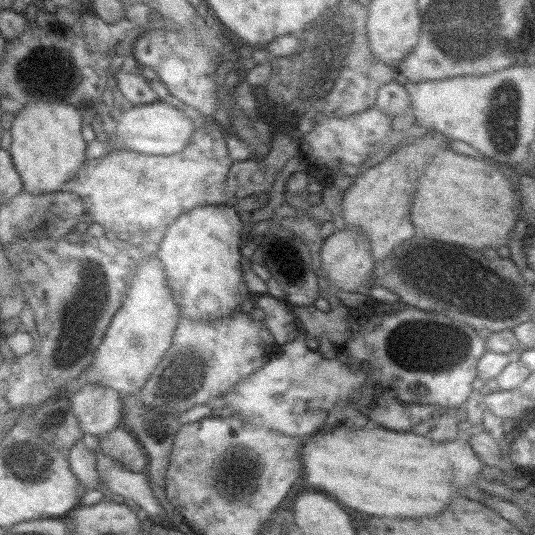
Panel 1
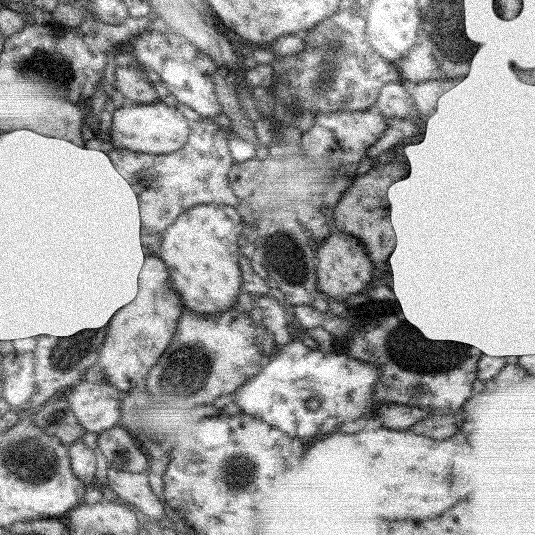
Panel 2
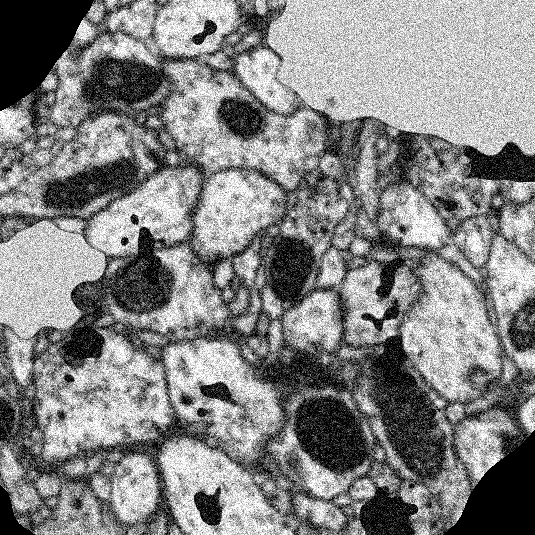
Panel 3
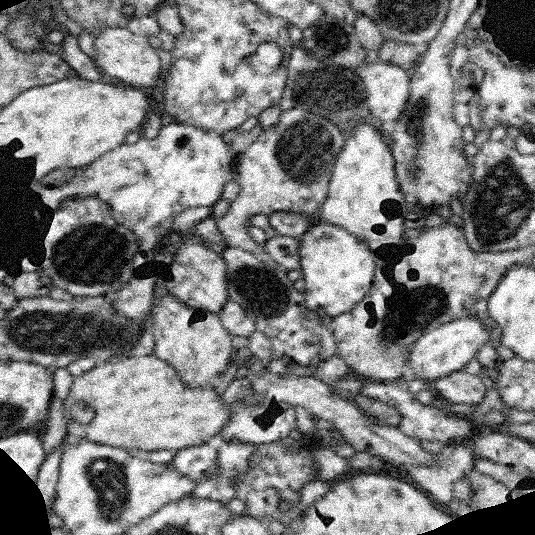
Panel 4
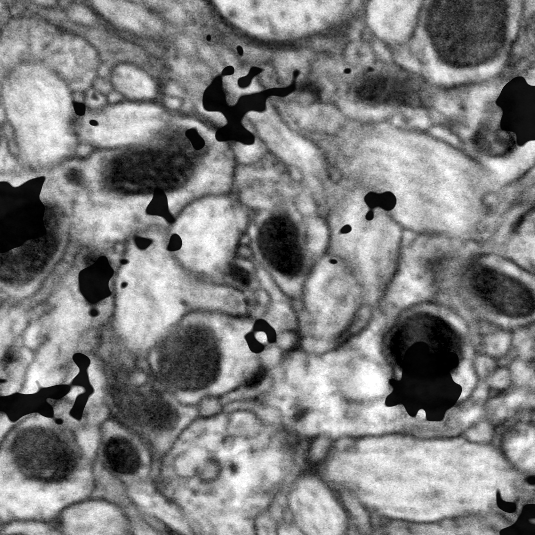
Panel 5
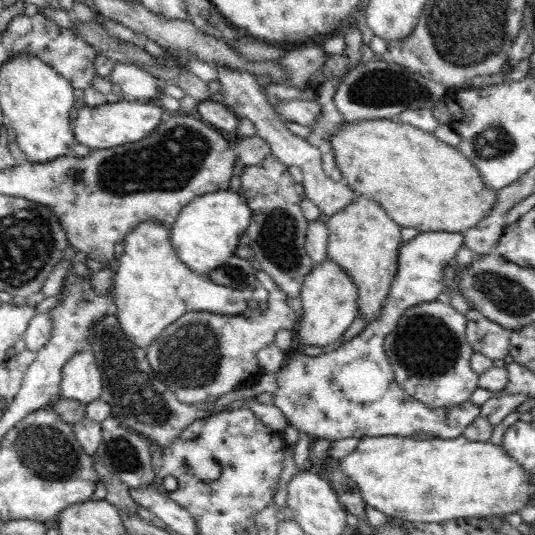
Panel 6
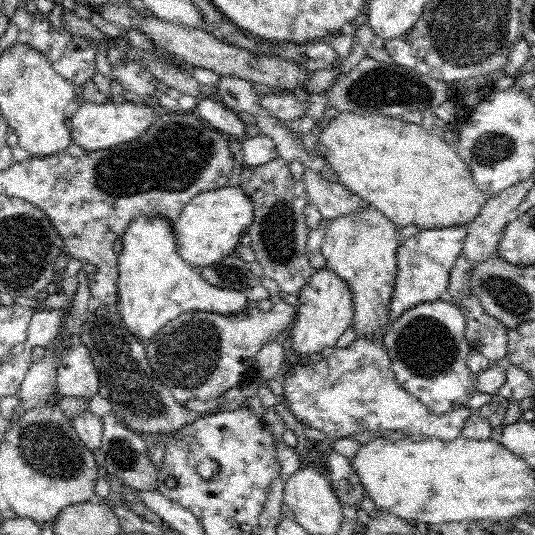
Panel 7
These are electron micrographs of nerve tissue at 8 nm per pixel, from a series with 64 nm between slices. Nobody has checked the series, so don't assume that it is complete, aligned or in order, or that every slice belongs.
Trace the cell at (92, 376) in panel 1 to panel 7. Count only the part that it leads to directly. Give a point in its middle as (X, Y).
(155, 286)

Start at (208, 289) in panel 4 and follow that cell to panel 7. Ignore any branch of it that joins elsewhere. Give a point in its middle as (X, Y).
(326, 310)

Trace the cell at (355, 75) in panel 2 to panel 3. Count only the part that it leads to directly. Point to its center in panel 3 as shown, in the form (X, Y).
(456, 183)

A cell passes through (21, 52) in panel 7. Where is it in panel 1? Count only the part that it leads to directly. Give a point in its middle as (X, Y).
(47, 148)

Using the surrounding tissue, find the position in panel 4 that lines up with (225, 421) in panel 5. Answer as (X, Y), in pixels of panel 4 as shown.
(249, 109)

